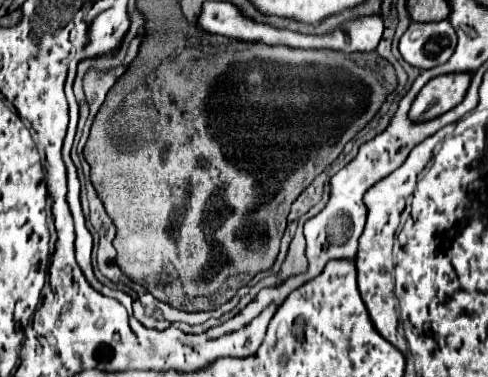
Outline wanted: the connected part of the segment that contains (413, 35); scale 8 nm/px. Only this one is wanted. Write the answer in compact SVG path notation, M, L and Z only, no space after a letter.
M448 19L432 23L412 23L400 39L402 57L420 69L432 69L452 57L456 31Z

